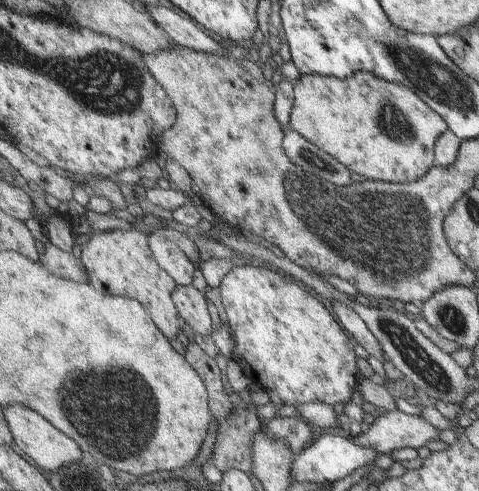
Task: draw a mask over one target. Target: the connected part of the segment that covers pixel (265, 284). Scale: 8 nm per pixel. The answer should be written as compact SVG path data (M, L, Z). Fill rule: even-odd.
M237 263L220 280L218 291L226 323L233 335L232 359L253 380L254 386L277 392L283 402L291 405L319 401L333 406L349 401L357 376L353 346L331 314L313 296L269 269L253 268L241 263Z

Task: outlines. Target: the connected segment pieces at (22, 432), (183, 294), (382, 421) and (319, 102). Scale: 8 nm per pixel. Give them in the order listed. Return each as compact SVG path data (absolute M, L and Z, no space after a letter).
M8 404L2 406L2 413L17 448L23 452L23 456L29 456L41 470L52 474L60 466L83 462L81 450L75 446L76 441L65 436L60 429L57 429L50 421L46 421L44 417L41 418L39 414L35 414L33 410L21 404Z
M176 285L171 297L182 324L187 324L193 333L200 335L209 335L212 332L216 322L212 322L210 318L204 294L193 285Z
M394 410L375 418L367 432L359 432L349 439L354 445L369 447L380 455L405 446L414 449L425 446L429 440L437 439L438 432L419 416Z
M355 71L342 79L303 73L293 84L292 95L288 126L323 152L333 156L345 168L349 168L351 174L359 174L369 180L412 183L425 176L434 163L433 142L447 130L447 122L430 109L413 90L401 83L376 77L372 72Z

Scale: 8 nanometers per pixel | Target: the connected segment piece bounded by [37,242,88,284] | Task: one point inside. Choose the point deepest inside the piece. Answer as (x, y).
(53, 259)

